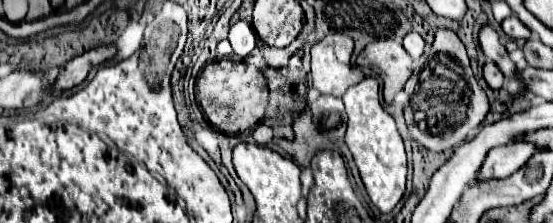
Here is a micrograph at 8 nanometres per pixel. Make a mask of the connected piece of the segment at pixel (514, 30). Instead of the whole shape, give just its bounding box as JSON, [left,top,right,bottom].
[502,17,532,39]

